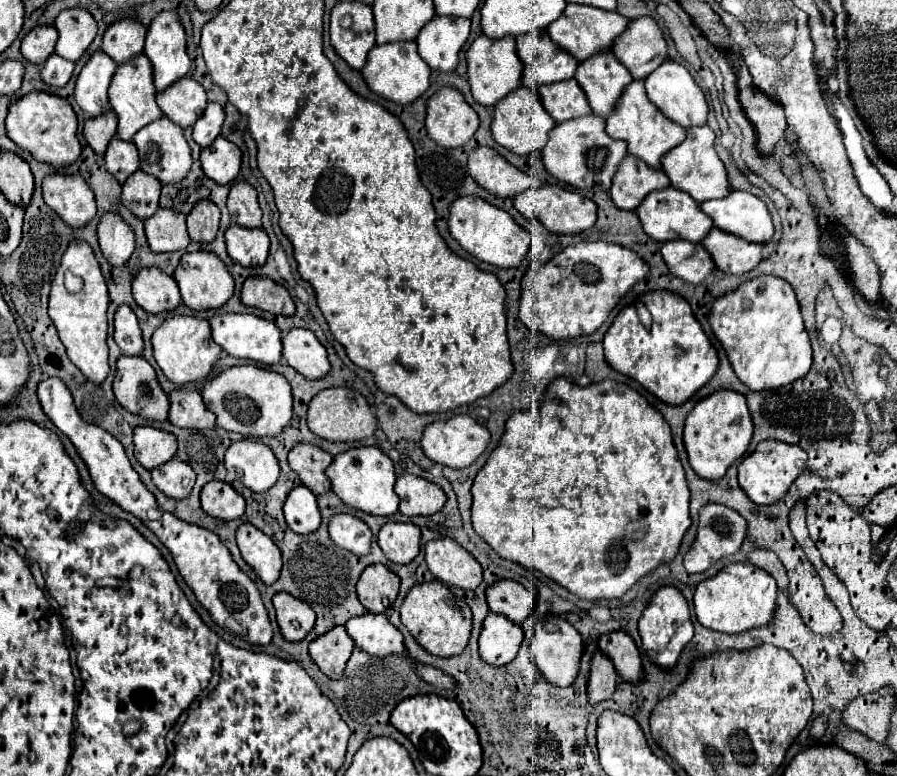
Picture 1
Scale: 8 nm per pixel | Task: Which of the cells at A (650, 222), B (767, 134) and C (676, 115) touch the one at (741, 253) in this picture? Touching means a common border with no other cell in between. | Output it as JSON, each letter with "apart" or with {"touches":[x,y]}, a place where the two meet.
{"A":{"touches":[707,234]},"B":"apart","C":"apart"}

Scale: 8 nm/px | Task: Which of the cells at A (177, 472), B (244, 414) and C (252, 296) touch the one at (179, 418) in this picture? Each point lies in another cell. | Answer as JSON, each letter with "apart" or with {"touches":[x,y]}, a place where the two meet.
{"A":"apart","B":{"touches":[208,407]},"C":"apart"}

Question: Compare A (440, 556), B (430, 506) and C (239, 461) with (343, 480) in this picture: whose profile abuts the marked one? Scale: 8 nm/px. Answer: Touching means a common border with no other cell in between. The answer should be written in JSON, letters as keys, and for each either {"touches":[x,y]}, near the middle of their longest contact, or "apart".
{"A":"apart","B":{"touches":[397,494]},"C":"apart"}

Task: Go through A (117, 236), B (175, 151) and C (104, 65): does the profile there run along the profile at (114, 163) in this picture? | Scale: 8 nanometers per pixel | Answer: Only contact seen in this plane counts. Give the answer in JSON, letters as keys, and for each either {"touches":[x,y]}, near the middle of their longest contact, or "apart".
{"A":"apart","B":{"touches":[138,153]},"C":"apart"}

